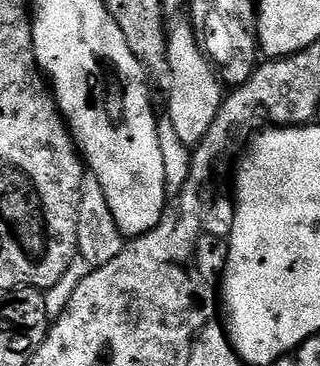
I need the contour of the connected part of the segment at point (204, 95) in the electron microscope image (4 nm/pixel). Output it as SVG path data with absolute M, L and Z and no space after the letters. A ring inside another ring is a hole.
M188 21L181 22L169 30L167 44L167 64L169 65L169 114L167 121L173 129L173 137L184 146L196 148L207 136L207 128L215 124L215 116L223 101L223 83L217 77L212 62L206 56L198 31Z

